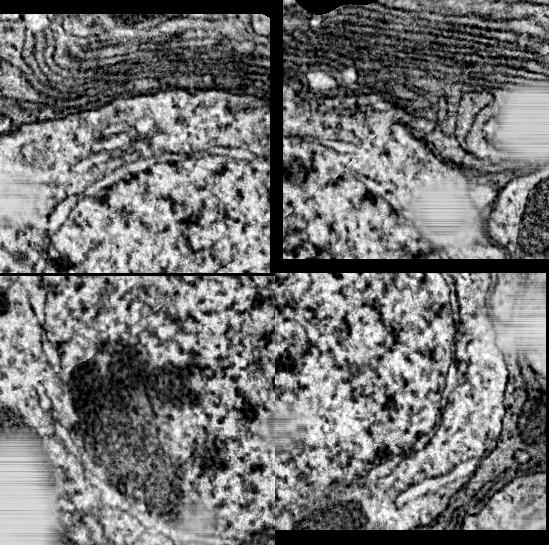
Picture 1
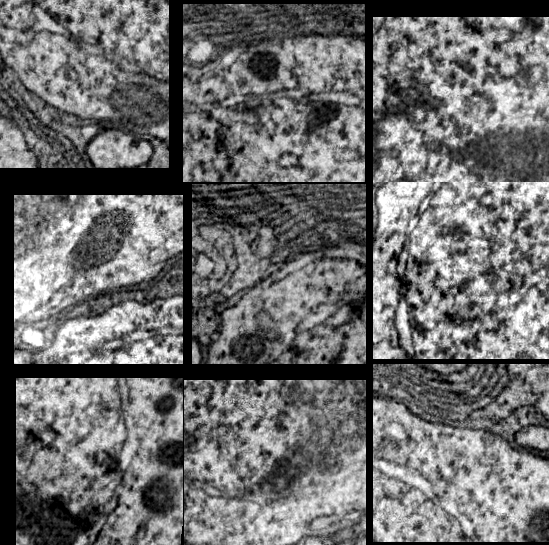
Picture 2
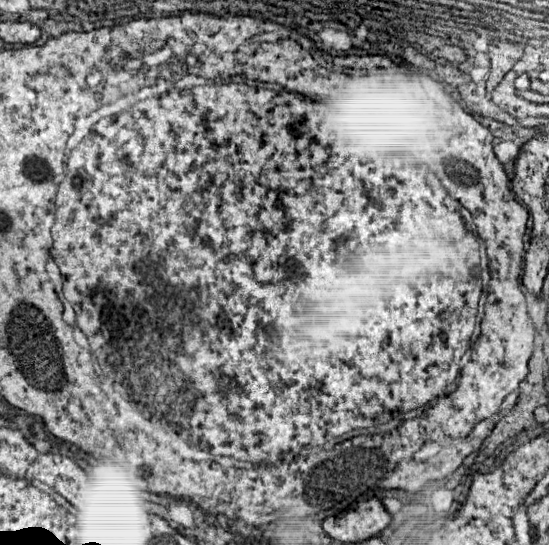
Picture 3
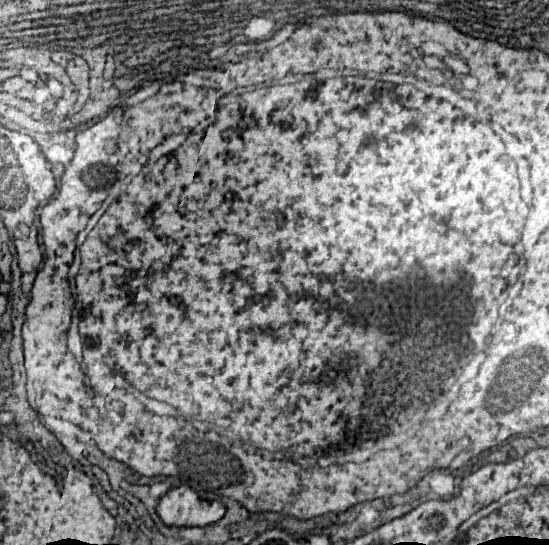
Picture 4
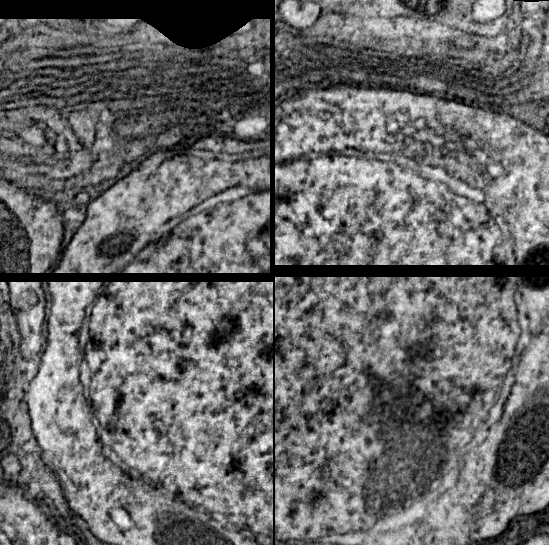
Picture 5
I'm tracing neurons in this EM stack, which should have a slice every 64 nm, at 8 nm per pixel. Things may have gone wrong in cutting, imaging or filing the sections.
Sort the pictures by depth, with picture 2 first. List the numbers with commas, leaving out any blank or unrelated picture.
2, 4, 1, 3, 5

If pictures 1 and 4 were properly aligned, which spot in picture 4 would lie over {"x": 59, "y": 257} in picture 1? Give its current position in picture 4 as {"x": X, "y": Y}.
{"x": 504, "y": 182}

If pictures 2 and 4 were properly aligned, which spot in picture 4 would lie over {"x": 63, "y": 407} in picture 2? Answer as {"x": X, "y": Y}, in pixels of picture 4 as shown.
{"x": 467, "y": 192}

